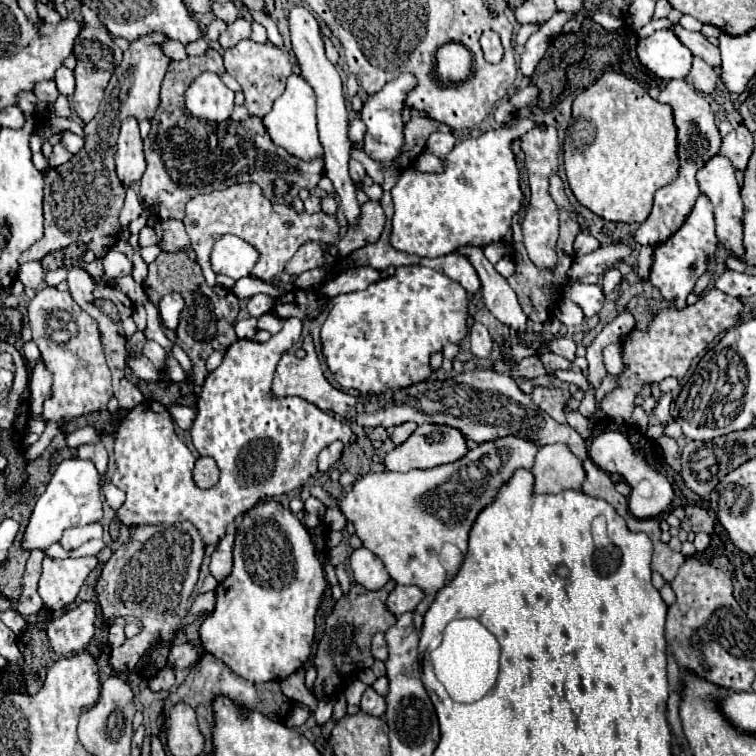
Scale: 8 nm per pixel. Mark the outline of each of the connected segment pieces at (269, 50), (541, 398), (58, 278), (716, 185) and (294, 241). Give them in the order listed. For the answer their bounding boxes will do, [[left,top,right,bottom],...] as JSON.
[[224,40,292,116],[532,386,568,422],[44,265,81,287],[698,154,744,256],[184,184,338,286]]

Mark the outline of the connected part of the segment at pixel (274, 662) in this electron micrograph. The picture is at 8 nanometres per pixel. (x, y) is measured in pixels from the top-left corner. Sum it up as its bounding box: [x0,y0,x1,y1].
[200,502,328,684]

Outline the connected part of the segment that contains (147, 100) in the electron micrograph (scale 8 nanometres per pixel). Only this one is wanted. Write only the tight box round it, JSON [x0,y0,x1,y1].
[20,34,170,262]

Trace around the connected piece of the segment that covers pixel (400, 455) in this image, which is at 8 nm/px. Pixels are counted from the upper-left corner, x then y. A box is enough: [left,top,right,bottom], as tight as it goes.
[384,424,468,472]

